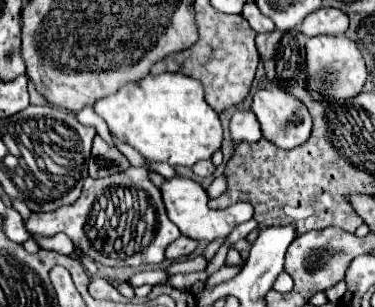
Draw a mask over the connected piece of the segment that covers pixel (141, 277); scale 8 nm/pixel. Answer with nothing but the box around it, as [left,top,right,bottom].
[130,269,170,287]

